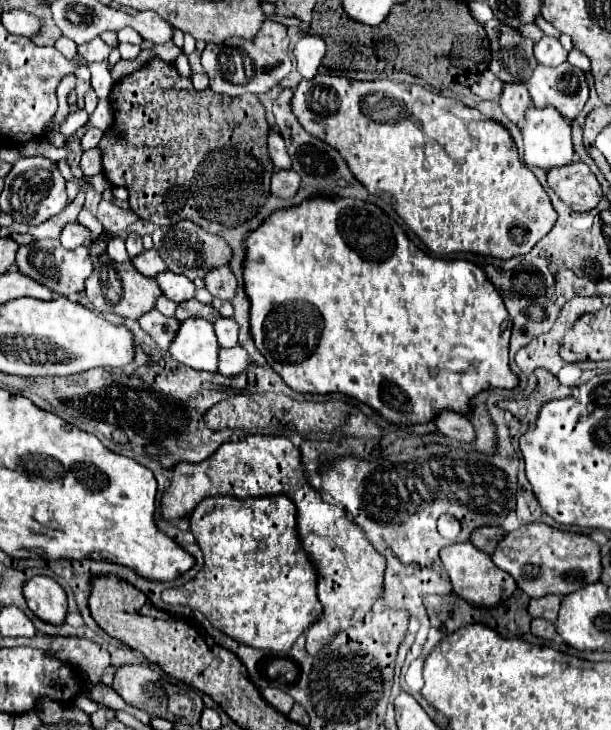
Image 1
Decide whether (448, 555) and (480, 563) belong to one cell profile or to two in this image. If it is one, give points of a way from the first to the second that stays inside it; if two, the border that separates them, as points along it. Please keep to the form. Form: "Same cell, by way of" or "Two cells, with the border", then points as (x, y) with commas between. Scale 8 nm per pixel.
Same cell, by way of (464, 561)

